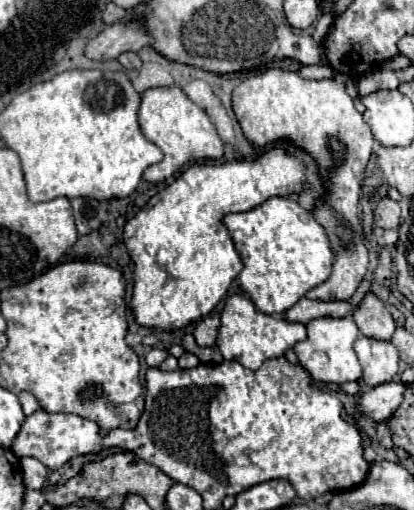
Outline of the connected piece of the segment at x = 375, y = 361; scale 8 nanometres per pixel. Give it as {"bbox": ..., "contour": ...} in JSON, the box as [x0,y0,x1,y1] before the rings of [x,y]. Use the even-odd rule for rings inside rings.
{"bbox":[354,335,398,387],"contour":[[[360,335],[354,349],[364,369],[362,379],[368,387],[390,383],[398,373],[398,351],[390,341],[374,341]]]}

